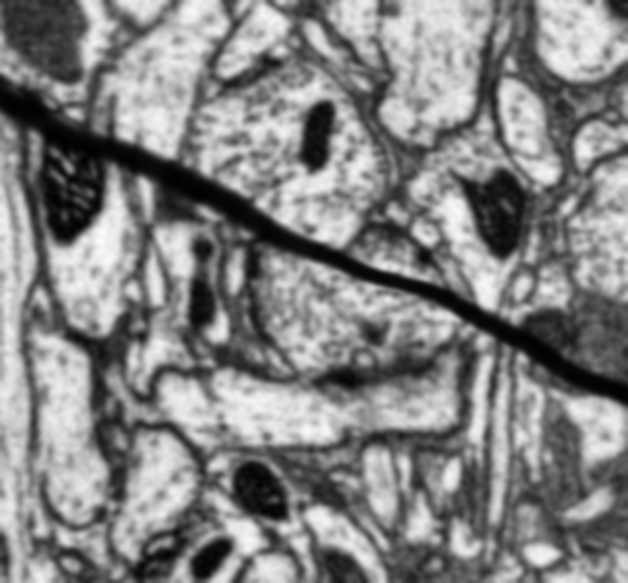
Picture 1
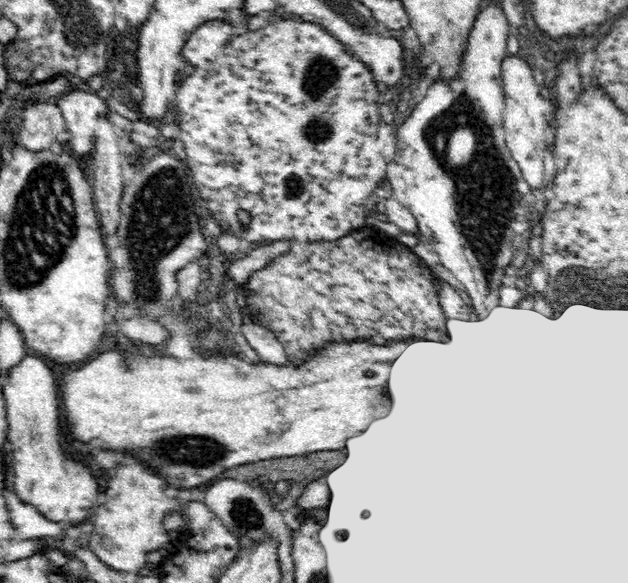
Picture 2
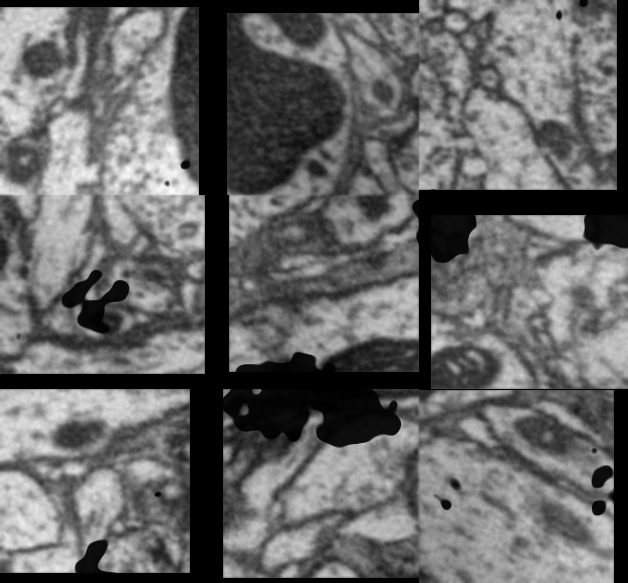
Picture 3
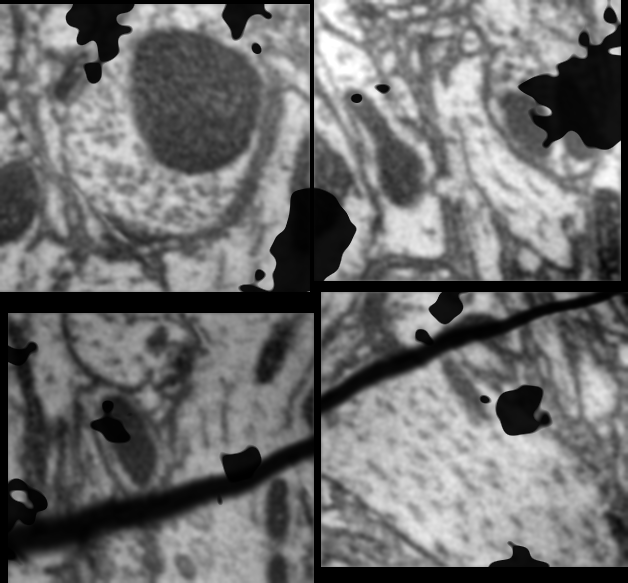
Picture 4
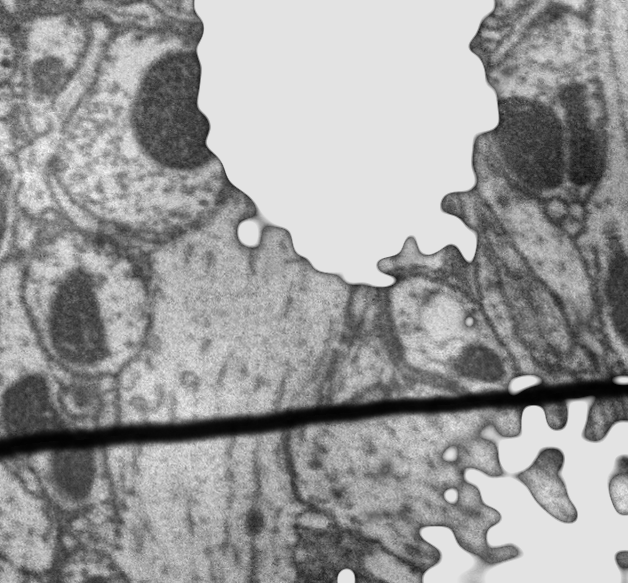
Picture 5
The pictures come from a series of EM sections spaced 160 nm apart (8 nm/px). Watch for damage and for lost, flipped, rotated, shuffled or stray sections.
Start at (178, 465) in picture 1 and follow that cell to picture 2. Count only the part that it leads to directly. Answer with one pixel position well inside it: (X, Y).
(132, 521)

